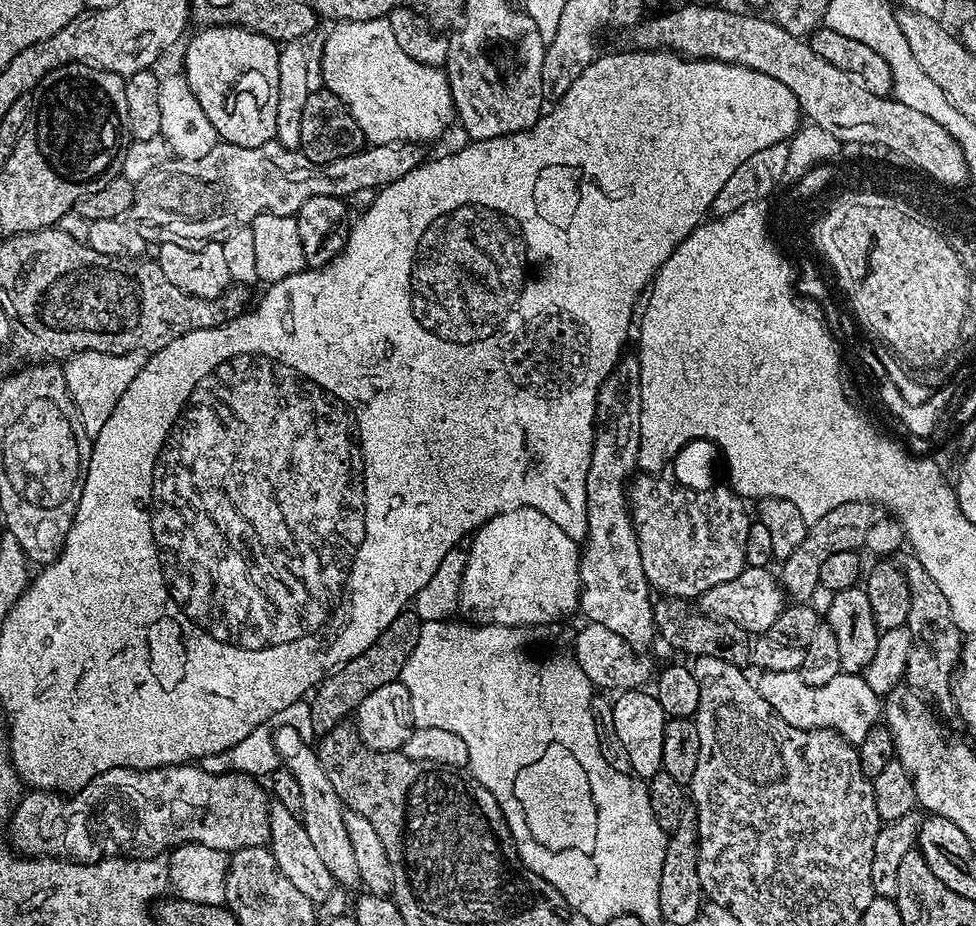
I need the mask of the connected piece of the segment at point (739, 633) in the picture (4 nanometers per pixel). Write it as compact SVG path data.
M660 598L652 605L652 617L659 637L672 646L690 654L691 657L708 656L722 658L732 665L747 667L749 658L749 635L734 622L710 617L695 607L691 608L684 598Z

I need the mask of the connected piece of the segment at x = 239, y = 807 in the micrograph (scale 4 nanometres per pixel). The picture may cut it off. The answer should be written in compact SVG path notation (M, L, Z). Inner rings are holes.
M189 762L187 764L172 764L169 768L115 768L106 770L101 776L92 779L96 788L124 788L132 800L136 800L136 808L140 808L140 820L144 820L144 832L148 832L148 840L139 853L147 858L157 854L167 853L178 844L201 844L214 850L234 853L243 848L258 848L269 843L268 813L270 811L270 796L259 788L257 781L249 775L235 770L220 772L215 776L212 772L203 772L200 766Z

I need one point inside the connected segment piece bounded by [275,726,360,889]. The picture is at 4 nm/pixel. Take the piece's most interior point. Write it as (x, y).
(323, 812)

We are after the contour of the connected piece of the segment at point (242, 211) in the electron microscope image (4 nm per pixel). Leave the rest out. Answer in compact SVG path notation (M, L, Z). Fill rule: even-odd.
M275 139L262 146L249 148L218 142L214 150L202 152L196 160L169 158L162 162L162 166L154 166L154 170L150 170L146 178L135 181L130 220L135 231L148 242L212 242L220 238L223 232L228 234L239 229L239 224L251 225L253 218L263 212L295 216L302 202L306 202L306 198L311 196L349 198L355 192L371 193L373 190L385 188L390 182L398 182L398 178L410 174L410 170L419 168L424 163L424 148L425 145L420 142L373 144L329 164L311 164L303 152L282 146Z

